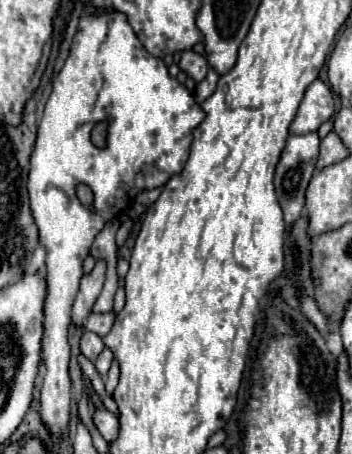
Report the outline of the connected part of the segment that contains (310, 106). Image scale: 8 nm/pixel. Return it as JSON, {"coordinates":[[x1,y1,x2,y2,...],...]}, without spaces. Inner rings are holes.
{"coordinates":[[314,80,300,102,298,114,292,120,288,132,290,134,308,134,316,132,322,122,332,118,334,114,334,98,328,86,322,80]]}

